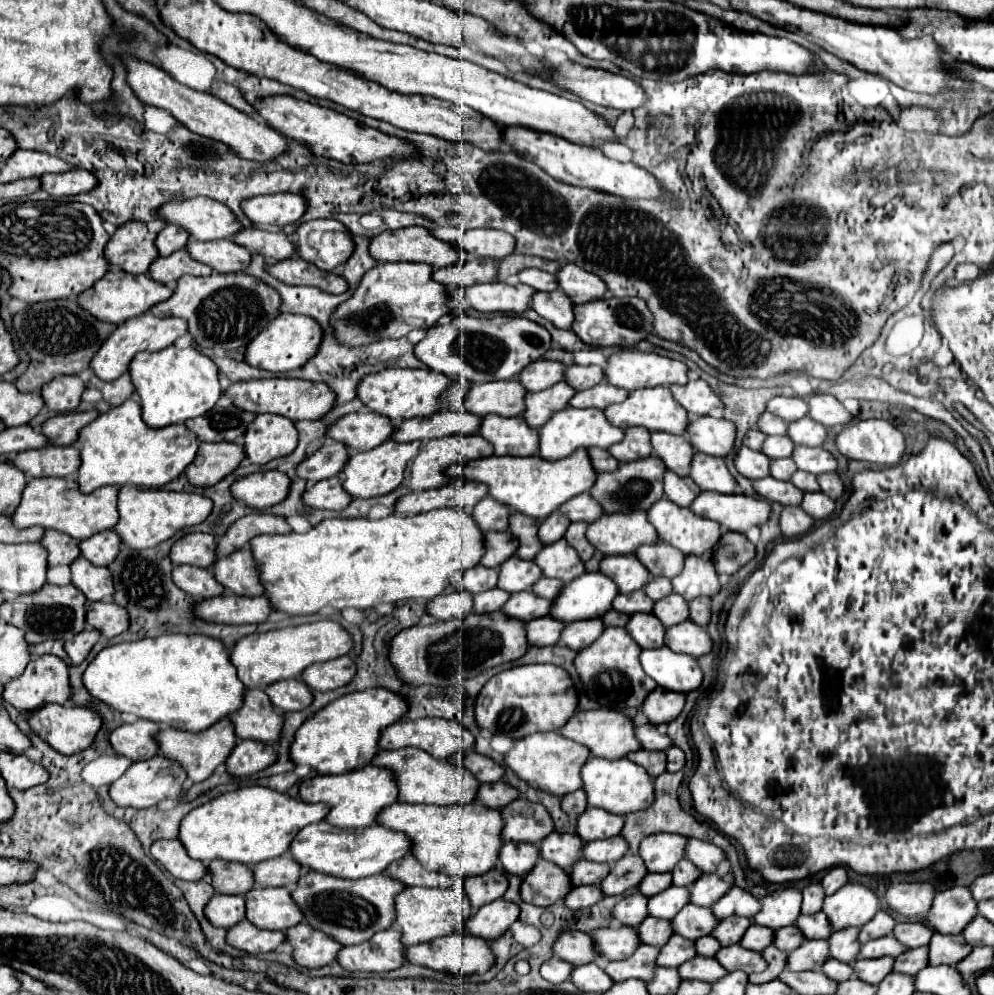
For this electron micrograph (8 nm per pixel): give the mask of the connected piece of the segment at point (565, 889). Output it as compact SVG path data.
M538 859L536 867L524 877L520 893L526 903L548 907L556 901L564 901L564 895L568 895L574 889L570 873L562 871L554 863L548 863L546 859Z

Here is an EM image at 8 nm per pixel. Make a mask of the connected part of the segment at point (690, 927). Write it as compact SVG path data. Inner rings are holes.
M688 905L684 907L674 919L672 919L672 927L678 935L684 935L692 941L696 941L698 937L710 935L716 925L720 923L720 919L706 907L696 907L696 905Z

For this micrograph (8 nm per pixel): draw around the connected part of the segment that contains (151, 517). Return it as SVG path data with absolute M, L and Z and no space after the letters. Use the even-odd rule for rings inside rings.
M122 487L118 493L120 521L114 527L122 537L122 543L136 549L150 549L168 541L178 531L200 525L214 509L212 499L196 493L174 493L166 489L128 489Z

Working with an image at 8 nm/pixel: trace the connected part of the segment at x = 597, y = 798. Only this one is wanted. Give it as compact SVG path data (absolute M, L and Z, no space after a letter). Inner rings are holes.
M592 757L582 767L584 791L588 793L588 805L600 807L614 815L628 815L640 809L646 809L654 801L654 779L646 773L644 767L632 763L630 759L600 759Z

